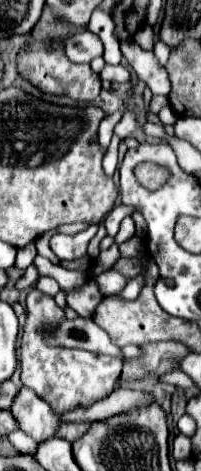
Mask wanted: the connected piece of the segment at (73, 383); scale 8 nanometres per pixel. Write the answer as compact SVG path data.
M35 288L27 294L27 320L21 338L21 382L23 386L35 390L39 398L43 398L55 414L65 414L73 408L89 408L101 398L107 398L115 390L115 382L121 374L123 360L115 356L95 354L77 348L51 348L45 342L45 334L65 318L65 312L55 304L55 300L47 294L37 292Z

